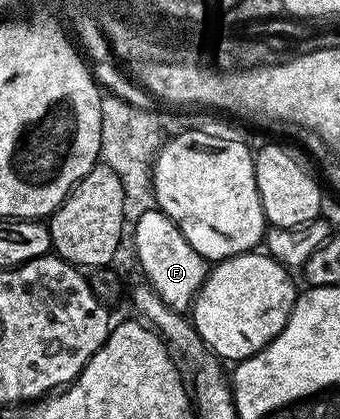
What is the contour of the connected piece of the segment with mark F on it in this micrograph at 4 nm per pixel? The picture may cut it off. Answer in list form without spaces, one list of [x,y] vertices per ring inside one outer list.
[[[159,208],[145,211],[134,221],[135,257],[143,268],[146,284],[157,291],[159,298],[170,309],[187,311],[192,301],[199,294],[199,288],[207,278],[209,262],[202,257],[192,245],[187,242],[185,235],[175,226],[173,219],[166,217]]]

